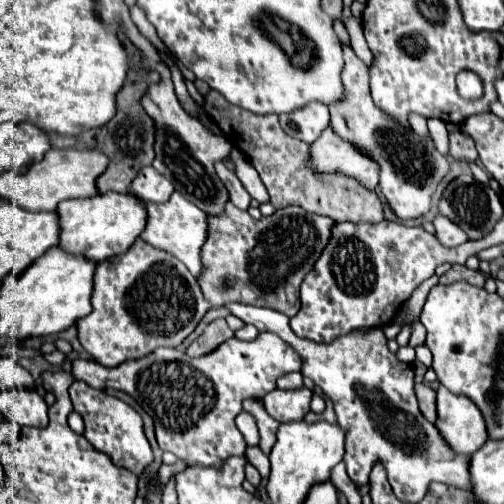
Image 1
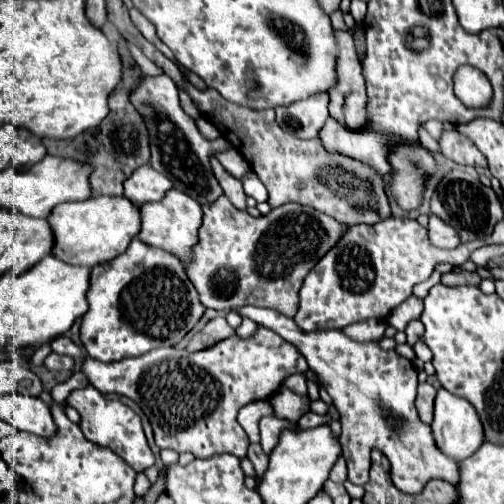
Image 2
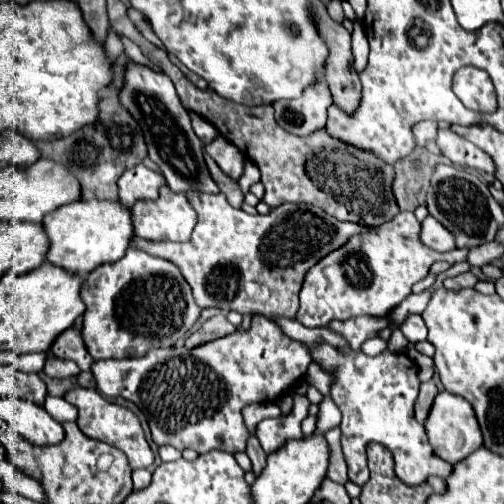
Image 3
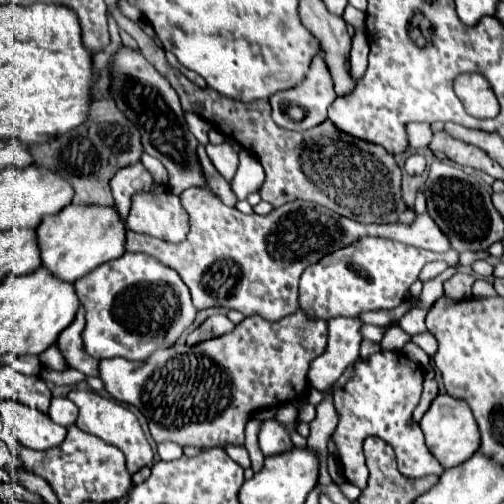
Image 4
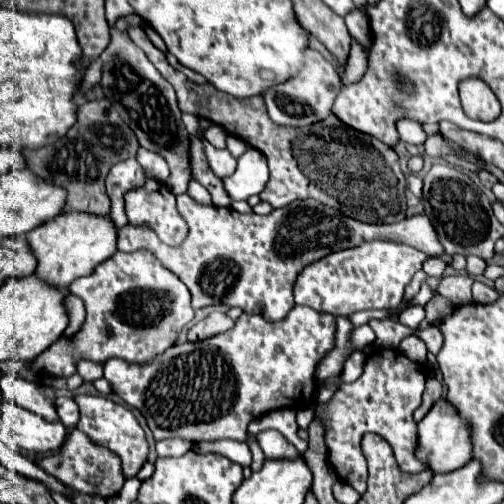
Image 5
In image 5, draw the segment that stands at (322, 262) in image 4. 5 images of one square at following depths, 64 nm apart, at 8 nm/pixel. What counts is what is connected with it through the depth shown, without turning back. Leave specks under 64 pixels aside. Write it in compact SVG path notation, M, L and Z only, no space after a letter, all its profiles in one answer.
M372 240L342 252L332 252L304 268L294 282L294 302L314 308L316 312L330 312L334 316L348 316L358 310L396 308L402 300L404 286L422 268L426 256L412 246Z

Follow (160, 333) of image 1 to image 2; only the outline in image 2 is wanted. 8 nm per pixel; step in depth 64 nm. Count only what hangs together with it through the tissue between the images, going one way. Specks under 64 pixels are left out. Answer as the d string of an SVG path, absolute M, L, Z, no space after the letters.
M138 238L118 258L92 268L86 300L90 308L82 316L80 340L88 356L100 362L116 362L128 356L142 356L160 346L174 346L206 310L182 262Z

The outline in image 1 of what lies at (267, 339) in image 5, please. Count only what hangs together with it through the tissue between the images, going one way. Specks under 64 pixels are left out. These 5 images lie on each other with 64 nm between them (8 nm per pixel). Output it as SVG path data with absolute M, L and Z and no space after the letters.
M260 332L250 342L230 338L222 342L214 352L198 356L198 358L190 358L186 352L180 352L176 348L156 348L152 354L140 360L126 360L124 364L118 364L112 368L102 366L94 360L76 360L72 364L72 374L76 380L82 380L96 390L112 388L132 396L154 420L156 440L160 450L174 452L178 458L186 460L188 466L192 464L220 466L224 458L244 456L246 452L246 440L234 424L234 418L242 412L242 402L248 398L262 400L268 392L276 388L276 380L280 376L290 372L300 372L300 368L302 368L300 356L296 354L292 346L284 344L284 340L280 340L272 332Z

